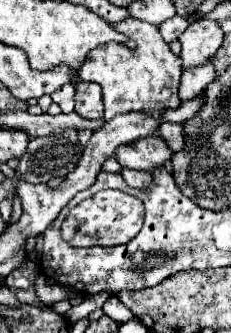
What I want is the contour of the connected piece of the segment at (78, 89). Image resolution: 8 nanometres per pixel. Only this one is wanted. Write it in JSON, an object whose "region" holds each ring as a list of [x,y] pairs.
{"region":[[[77,82],[75,86],[75,112],[87,120],[99,120],[103,116],[101,88],[93,82]]]}

